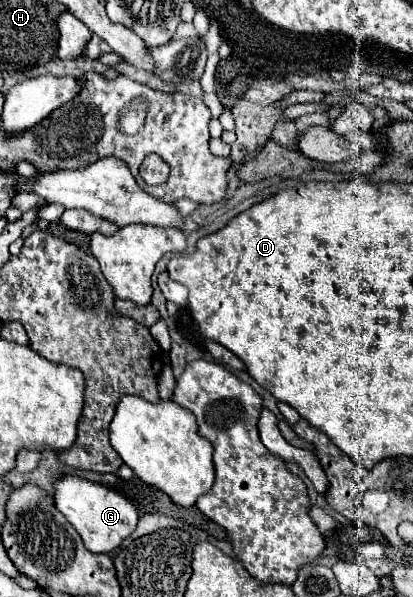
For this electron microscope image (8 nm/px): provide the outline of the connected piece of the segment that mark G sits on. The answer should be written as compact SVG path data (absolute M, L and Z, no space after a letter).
M66 474L54 482L54 504L82 536L84 546L96 554L114 552L122 544L122 540L136 530L138 512L128 498L124 498L112 488L106 488L80 476Z

